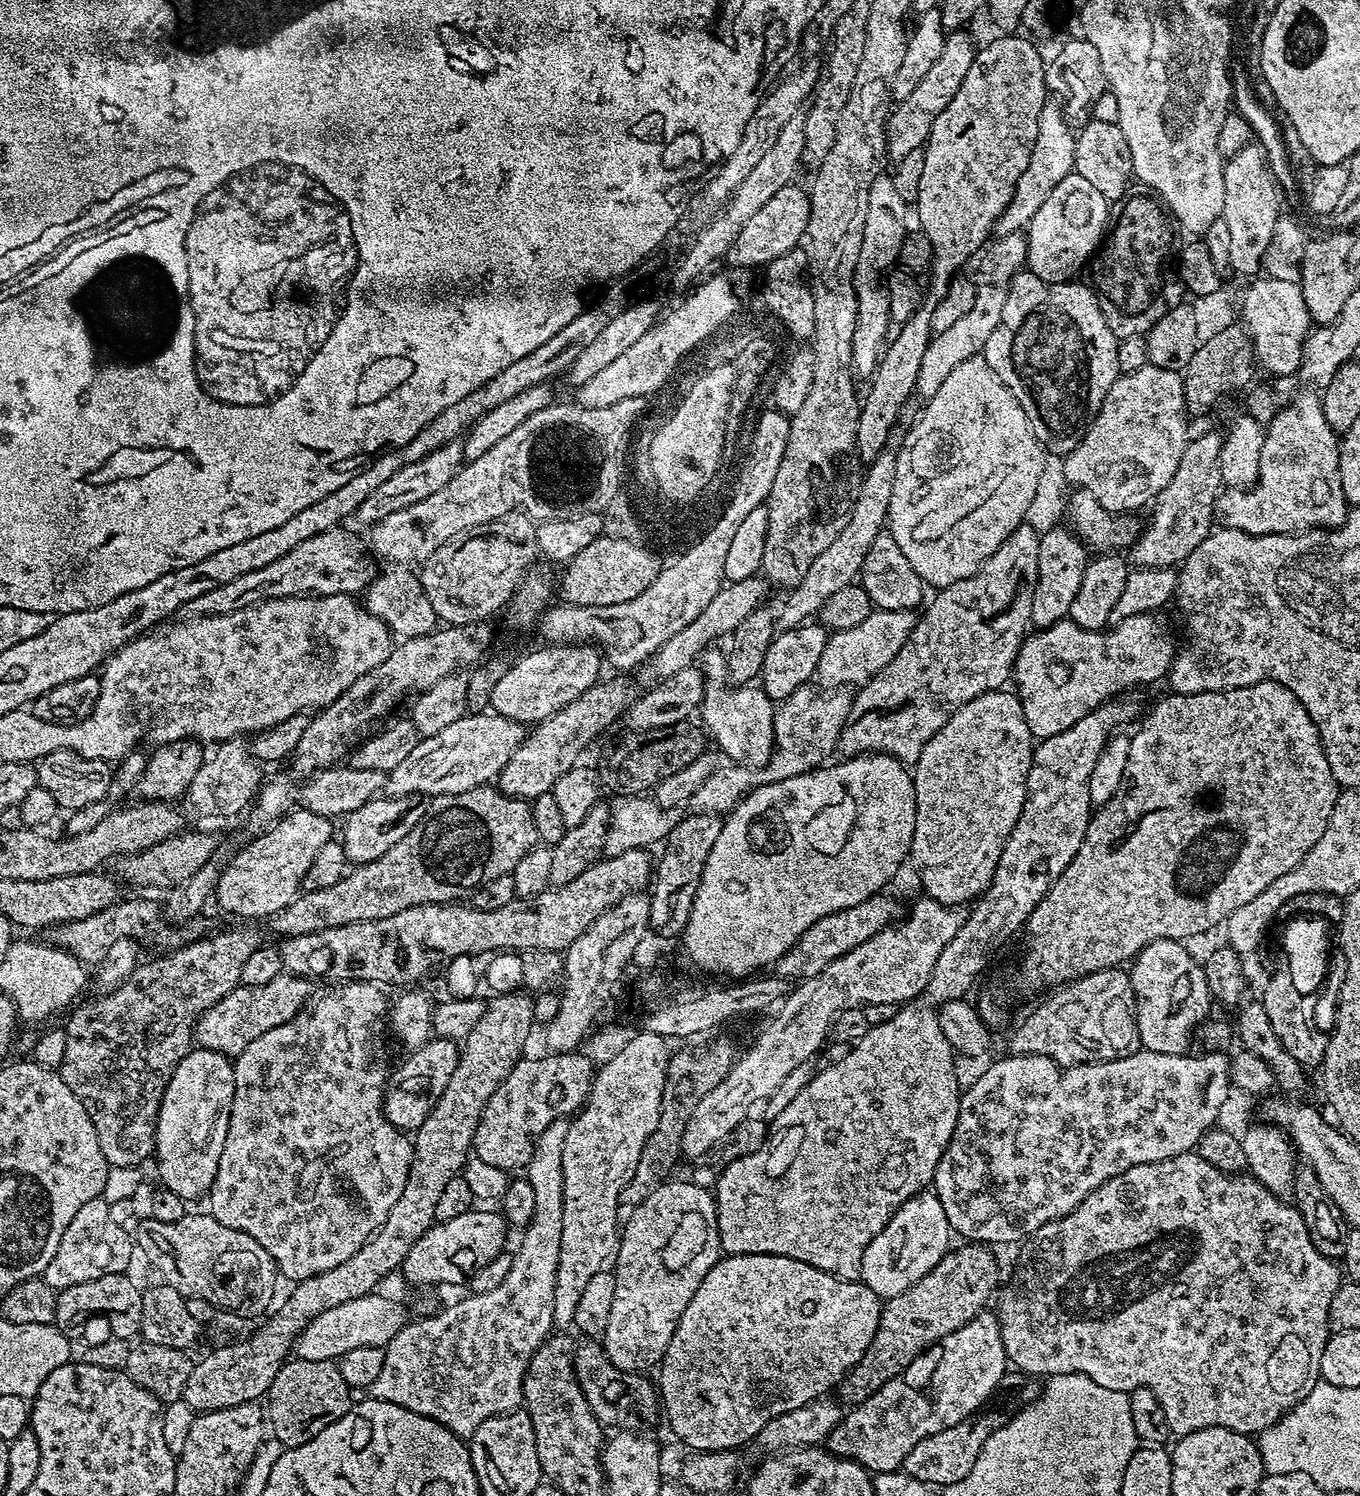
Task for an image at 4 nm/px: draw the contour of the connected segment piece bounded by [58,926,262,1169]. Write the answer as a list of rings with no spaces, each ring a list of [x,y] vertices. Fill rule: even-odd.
[[[240,927],[244,928],[213,931],[205,939],[165,951],[149,964],[137,963],[121,984],[100,994],[104,996],[77,1003],[71,1009],[72,1017],[63,1025],[66,1054],[58,1071],[66,1086],[86,1106],[86,1114],[90,1114],[90,1122],[98,1130],[98,1146],[102,1146],[102,1154],[113,1169],[132,1168],[155,1153],[156,1119],[164,1091],[160,1088],[160,1076],[152,1076],[152,1070],[168,1068],[168,1062],[176,1060],[176,1052],[188,1052],[184,1046],[194,1046],[193,1032],[203,1012],[241,985],[242,966],[254,950],[261,948],[262,940],[256,929],[259,927]]]

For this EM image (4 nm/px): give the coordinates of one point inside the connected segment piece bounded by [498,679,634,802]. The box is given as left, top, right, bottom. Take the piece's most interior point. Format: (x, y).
(553, 746)

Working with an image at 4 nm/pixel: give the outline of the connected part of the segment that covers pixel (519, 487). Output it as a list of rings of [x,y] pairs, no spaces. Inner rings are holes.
[[[622,398],[622,402],[614,402],[612,406],[584,408],[581,404],[554,402],[546,406],[546,410],[538,410],[522,422],[522,426],[512,431],[502,442],[498,442],[482,458],[467,461],[460,471],[442,486],[430,498],[422,498],[422,502],[414,502],[414,506],[406,506],[406,510],[398,510],[398,514],[390,514],[377,524],[371,525],[372,532],[366,536],[366,544],[371,555],[377,561],[389,560],[392,566],[423,565],[425,560],[446,542],[455,536],[463,536],[469,530],[475,530],[482,524],[489,524],[502,514],[514,511],[525,512],[537,522],[545,520],[561,520],[562,518],[578,518],[578,514],[602,513],[616,495],[622,492],[620,483],[624,480],[624,459],[628,456],[628,435],[636,424],[636,419],[644,412],[645,398]]]

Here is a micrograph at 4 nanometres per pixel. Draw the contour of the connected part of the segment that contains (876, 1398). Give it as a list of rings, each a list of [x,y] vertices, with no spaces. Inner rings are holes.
[[[991,1310],[979,1312],[974,1319],[966,1322],[966,1326],[954,1330],[954,1334],[946,1334],[946,1338],[914,1358],[902,1374],[890,1378],[890,1382],[866,1398],[866,1402],[849,1407],[828,1436],[827,1451],[833,1456],[858,1462],[872,1474],[897,1471],[903,1465],[906,1454],[910,1454],[922,1438],[930,1438],[930,1434],[938,1434],[938,1430],[946,1430],[985,1407],[996,1395],[1009,1368],[1008,1355],[1002,1346],[999,1315]]]

